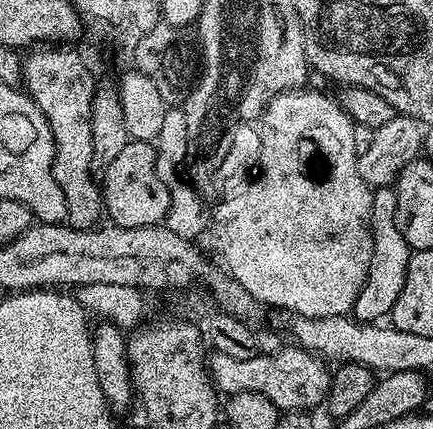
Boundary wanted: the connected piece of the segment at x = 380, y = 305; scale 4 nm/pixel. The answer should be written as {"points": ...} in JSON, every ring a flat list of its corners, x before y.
{"points":[[377,186,371,192,371,263,361,292,357,292,353,317,357,322,382,323,397,304,401,288,405,288,405,272,412,256,411,247,405,244,405,236,397,228,397,196,391,186]]}

